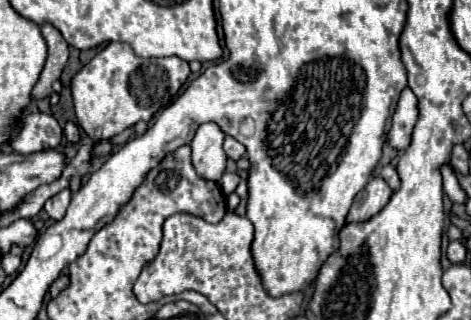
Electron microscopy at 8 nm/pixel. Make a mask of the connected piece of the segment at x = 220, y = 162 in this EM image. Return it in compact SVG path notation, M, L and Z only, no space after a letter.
M206 122L198 126L190 144L192 164L198 176L206 180L220 180L226 168L226 152L222 148L222 142L224 134L216 122Z

